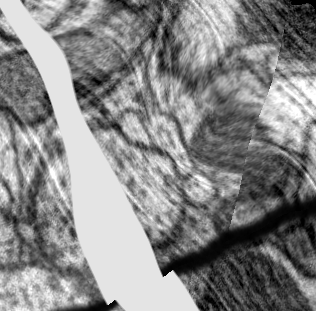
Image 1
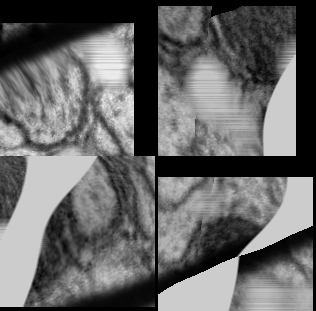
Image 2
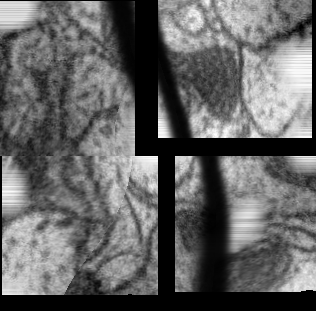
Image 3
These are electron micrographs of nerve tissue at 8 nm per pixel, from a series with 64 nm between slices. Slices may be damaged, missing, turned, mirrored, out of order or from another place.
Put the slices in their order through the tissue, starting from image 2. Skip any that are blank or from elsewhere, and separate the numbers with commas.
2, 1, 3

